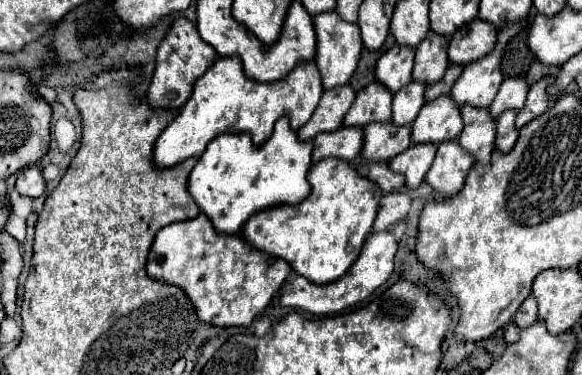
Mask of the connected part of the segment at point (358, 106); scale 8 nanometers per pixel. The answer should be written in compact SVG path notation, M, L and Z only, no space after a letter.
M372 81L362 91L358 91L348 115L344 117L344 125L368 125L372 121L388 121L392 115L392 93L380 83Z

